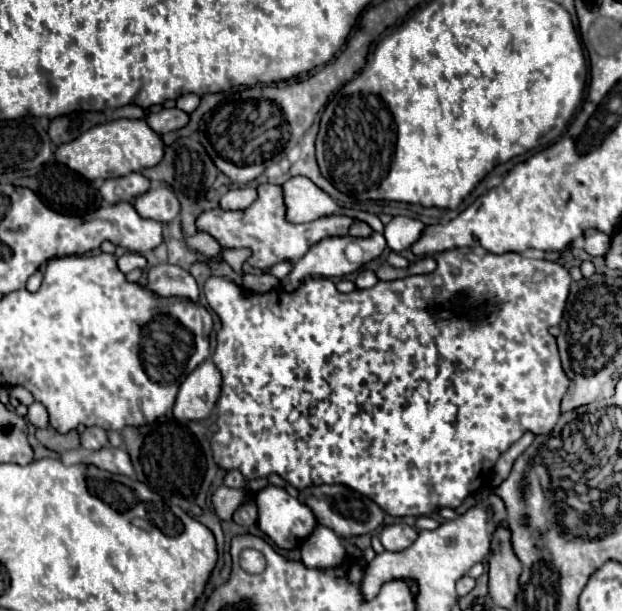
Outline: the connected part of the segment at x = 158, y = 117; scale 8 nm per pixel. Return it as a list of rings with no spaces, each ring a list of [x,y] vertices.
[[[177,107],[173,109],[161,109],[157,113],[151,113],[147,117],[147,123],[153,131],[157,131],[159,135],[163,133],[171,133],[177,129],[183,129],[189,123],[189,115]]]

